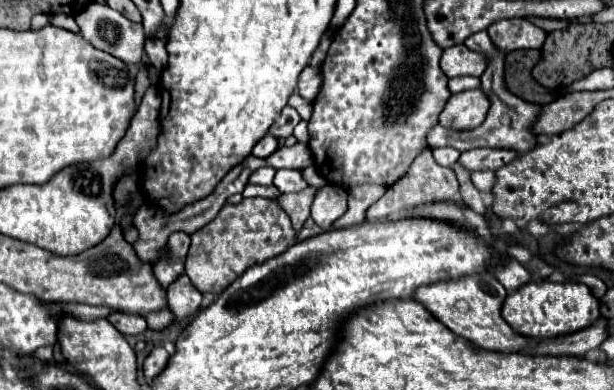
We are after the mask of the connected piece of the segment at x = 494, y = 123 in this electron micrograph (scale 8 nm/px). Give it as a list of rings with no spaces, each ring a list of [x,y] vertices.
[[[476,33],[476,35],[470,35],[466,41],[466,47],[470,51],[476,51],[486,55],[488,57],[488,67],[486,71],[482,73],[480,81],[482,81],[482,89],[484,93],[488,95],[490,99],[490,111],[486,115],[486,121],[476,127],[476,129],[470,129],[468,135],[462,135],[462,131],[452,131],[452,129],[446,129],[442,125],[436,125],[430,133],[428,133],[428,145],[432,149],[436,147],[454,147],[458,151],[468,151],[468,149],[476,149],[476,147],[482,147],[482,141],[484,141],[484,147],[500,147],[500,149],[512,149],[516,153],[528,153],[532,151],[534,147],[538,147],[538,137],[534,133],[534,123],[542,111],[542,105],[536,105],[536,103],[528,103],[528,101],[522,101],[520,97],[512,95],[506,85],[504,85],[504,53],[492,43],[492,39],[488,37],[488,33]]]

